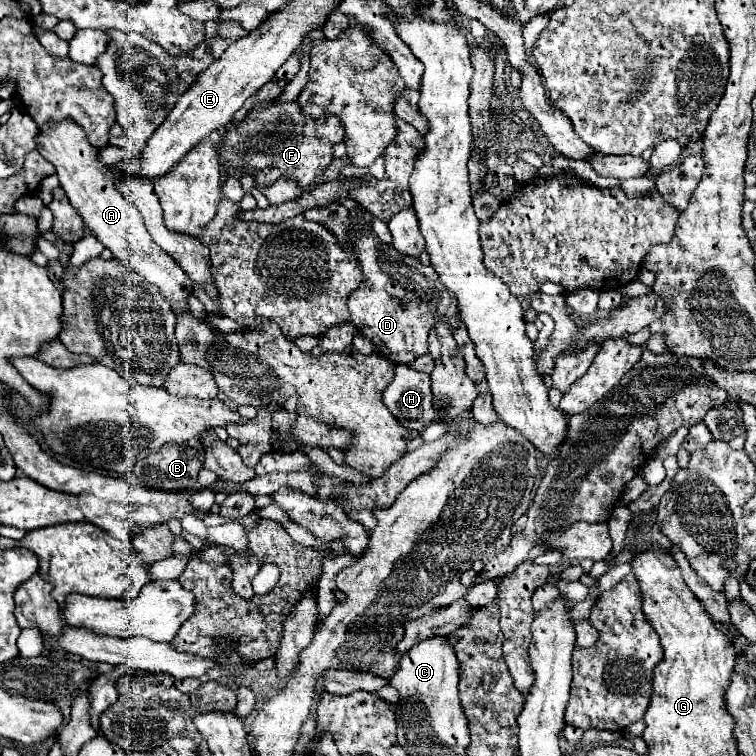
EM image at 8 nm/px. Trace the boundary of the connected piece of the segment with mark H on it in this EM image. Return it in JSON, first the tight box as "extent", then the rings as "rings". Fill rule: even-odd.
{"extent":[384,364,436,430],"rings":[[[404,364],[396,366],[396,376],[384,390],[384,404],[406,430],[422,430],[436,418],[430,376]]]}

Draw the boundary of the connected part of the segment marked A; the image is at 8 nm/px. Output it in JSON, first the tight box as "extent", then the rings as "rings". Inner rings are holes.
{"extent":[38,122,194,314],"rings":[[[62,122],[62,126],[50,126],[46,134],[40,134],[38,142],[42,142],[42,150],[38,152],[54,164],[60,186],[64,188],[70,204],[80,214],[84,224],[92,230],[92,234],[104,244],[104,248],[108,248],[116,258],[134,268],[142,278],[146,278],[146,282],[156,286],[176,314],[188,312],[188,298],[194,296],[190,276],[150,238],[142,214],[114,186],[110,170],[106,170],[106,166],[98,162],[98,150],[92,148],[90,142],[86,142],[82,128],[74,126],[74,122]]]}

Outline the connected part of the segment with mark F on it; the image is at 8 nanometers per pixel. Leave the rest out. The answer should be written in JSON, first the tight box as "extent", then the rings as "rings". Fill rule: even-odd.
{"extent":[216,100,344,190],"rings":[[[266,100],[262,106],[250,108],[242,122],[230,124],[222,132],[216,142],[216,152],[222,172],[230,176],[254,176],[258,190],[268,188],[282,176],[294,178],[300,188],[308,188],[334,162],[334,146],[342,140],[344,126],[338,116],[310,118],[302,112],[298,100]]]}

